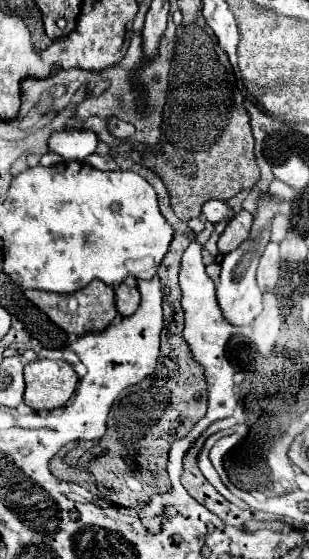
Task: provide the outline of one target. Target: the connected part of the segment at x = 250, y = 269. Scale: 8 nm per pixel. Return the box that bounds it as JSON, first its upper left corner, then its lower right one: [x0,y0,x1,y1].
[216,196,290,326]

